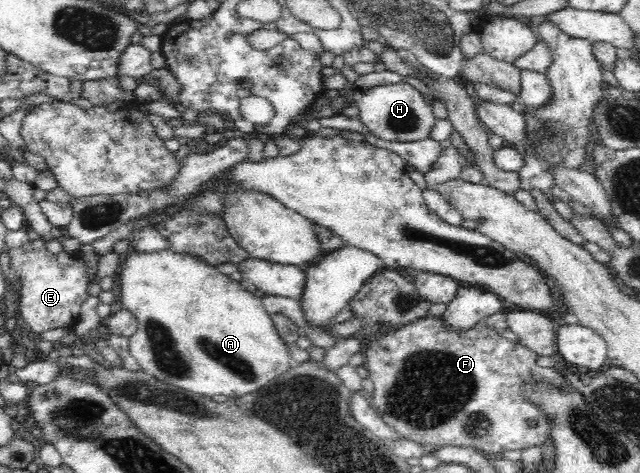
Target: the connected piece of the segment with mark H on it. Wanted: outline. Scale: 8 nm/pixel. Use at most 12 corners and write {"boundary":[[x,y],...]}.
{"boundary":[[407,82],[357,96],[369,133],[386,141],[428,138],[436,121]]}

